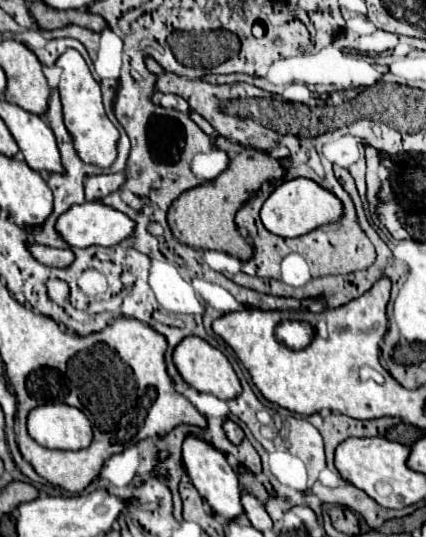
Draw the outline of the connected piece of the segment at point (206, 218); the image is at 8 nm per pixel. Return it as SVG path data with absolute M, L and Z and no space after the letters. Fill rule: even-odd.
M237 147L235 151L231 151L229 167L223 173L219 173L213 181L207 181L205 185L197 185L185 191L179 199L173 201L171 211L167 213L167 221L175 239L195 249L199 247L229 253L245 263L251 257L251 245L239 235L233 217L237 209L247 199L251 199L265 181L279 179L281 175L283 175L283 163L279 159L273 159L257 149ZM247 167L249 167L249 183L247 183Z

